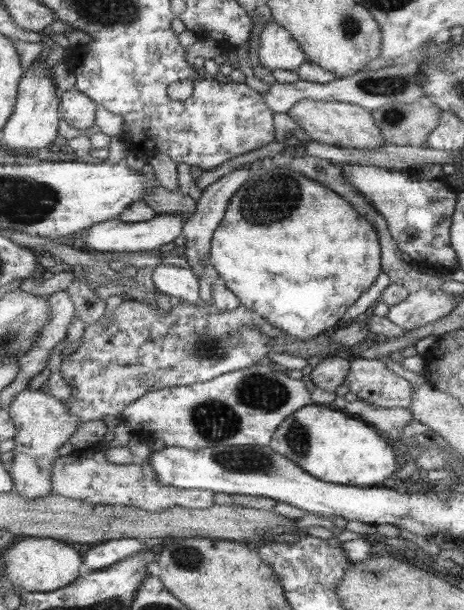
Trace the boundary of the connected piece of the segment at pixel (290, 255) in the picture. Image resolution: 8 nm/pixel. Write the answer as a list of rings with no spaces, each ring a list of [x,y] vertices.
[[[289,166],[256,171],[231,200],[210,251],[211,264],[243,305],[301,341],[341,326],[349,307],[367,293],[383,271],[382,245],[375,226],[361,217],[350,201],[321,183]]]

